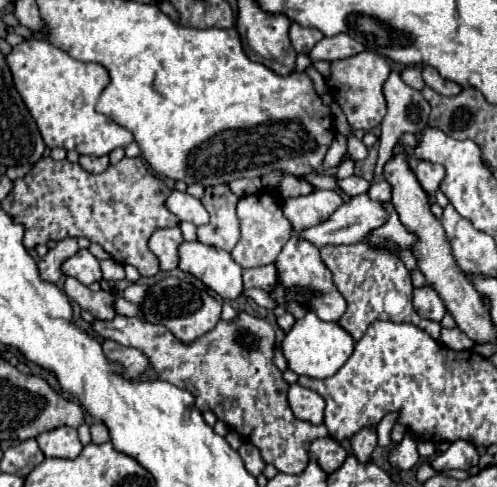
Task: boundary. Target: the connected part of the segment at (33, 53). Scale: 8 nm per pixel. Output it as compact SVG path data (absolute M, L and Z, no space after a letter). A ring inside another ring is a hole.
M34 39L12 49L8 67L12 69L14 85L32 113L48 149L64 147L66 151L74 149L80 155L102 157L112 149L126 147L134 141L128 129L96 111L96 101L110 83L110 75L102 65L76 61L46 39Z

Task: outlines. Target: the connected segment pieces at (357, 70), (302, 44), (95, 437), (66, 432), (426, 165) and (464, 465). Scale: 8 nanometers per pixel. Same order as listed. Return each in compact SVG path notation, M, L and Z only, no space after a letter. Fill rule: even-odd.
M362 51L358 55L352 55L348 59L332 61L332 75L326 79L328 91L334 97L334 101L342 107L346 113L346 119L350 127L362 129L362 131L372 131L376 125L382 123L386 115L386 101L384 101L384 81L390 75L390 65L384 57L380 57L374 51Z
M292 23L292 27L290 27L290 41L298 53L308 53L322 37L324 35L312 27L302 27L298 23Z
M100 421L92 423L92 427L90 427L90 433L92 433L92 443L94 443L94 445L106 443L106 441L110 439L110 435L108 435L108 429L106 429L106 427L104 427Z
M58 427L54 431L42 433L36 437L42 453L46 457L62 457L62 459L76 459L82 451L82 443L78 439L76 429Z
M420 161L416 167L416 177L428 195L434 195L444 179L444 167L430 161Z
M454 441L448 451L440 453L436 459L430 461L434 471L450 471L450 469L464 469L468 471L470 467L478 465L478 451L472 443L468 441Z

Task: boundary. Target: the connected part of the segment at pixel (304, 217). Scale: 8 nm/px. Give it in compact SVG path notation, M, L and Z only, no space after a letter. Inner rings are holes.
M316 189L304 197L292 197L282 203L282 213L290 221L292 231L300 233L300 229L308 229L326 221L338 207L342 205L342 197L334 191Z

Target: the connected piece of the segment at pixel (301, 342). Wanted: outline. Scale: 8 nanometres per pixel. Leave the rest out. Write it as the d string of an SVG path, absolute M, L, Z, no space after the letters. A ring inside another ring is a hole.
M308 311L306 317L298 319L282 343L282 351L284 357L288 359L288 367L296 375L308 375L314 379L332 377L348 361L354 347L356 347L354 337L344 327L340 327L340 323L322 321L314 311Z

